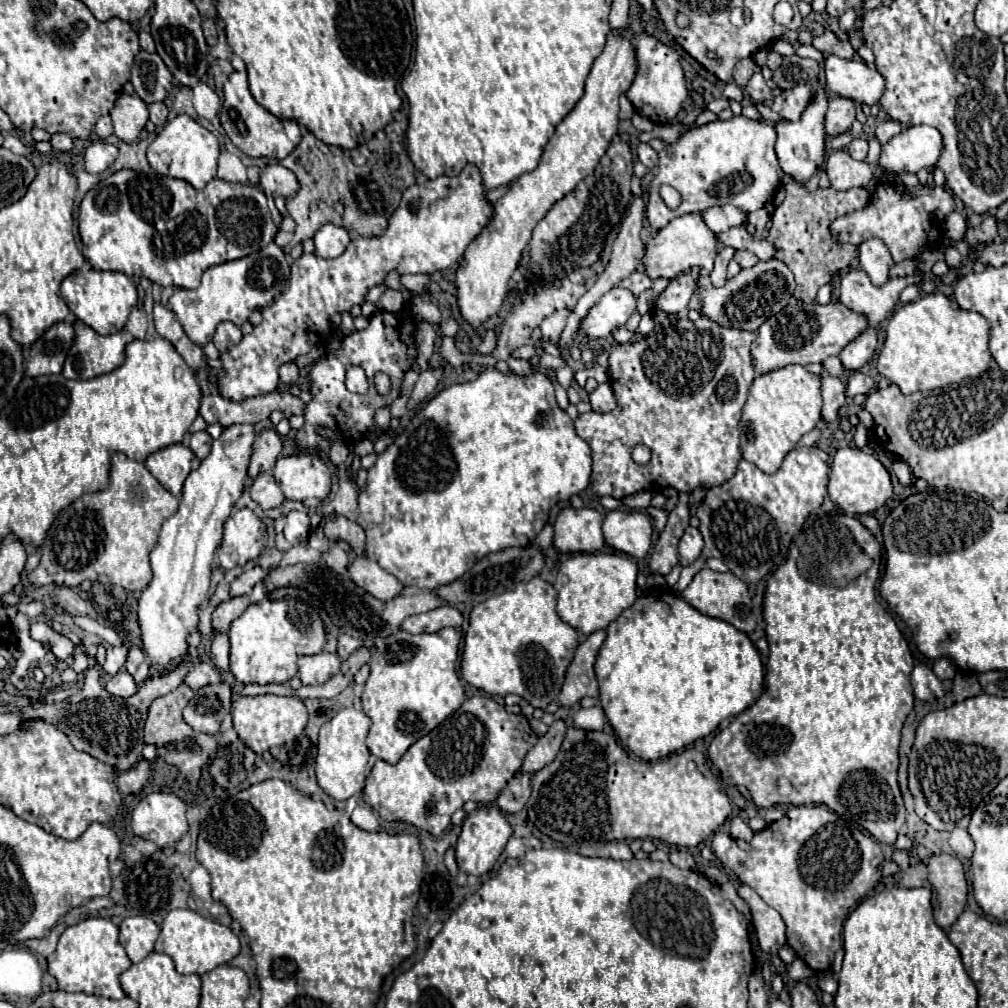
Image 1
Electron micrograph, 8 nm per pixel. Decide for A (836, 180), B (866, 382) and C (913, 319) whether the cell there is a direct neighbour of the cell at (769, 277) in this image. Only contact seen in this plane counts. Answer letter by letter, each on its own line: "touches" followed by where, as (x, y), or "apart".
A: apart
B: apart
C: apart

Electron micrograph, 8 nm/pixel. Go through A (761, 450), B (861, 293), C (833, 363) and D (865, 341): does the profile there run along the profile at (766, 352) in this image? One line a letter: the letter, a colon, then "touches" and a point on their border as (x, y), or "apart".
A: touches (782, 367)
B: touches (854, 310)
C: touches (831, 356)
D: touches (854, 339)

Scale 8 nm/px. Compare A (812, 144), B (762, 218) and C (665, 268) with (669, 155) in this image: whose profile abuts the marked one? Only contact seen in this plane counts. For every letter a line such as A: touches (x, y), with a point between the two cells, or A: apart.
A: touches (774, 150)
B: touches (759, 208)
C: touches (673, 219)

